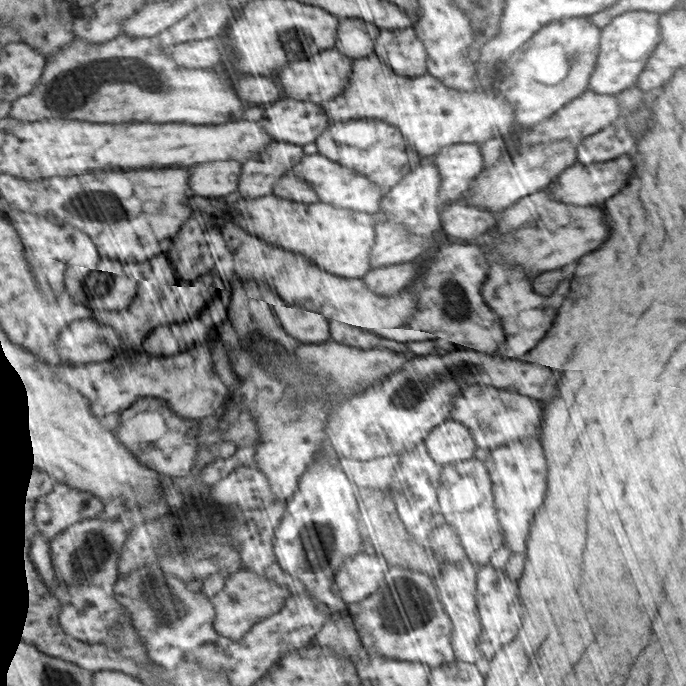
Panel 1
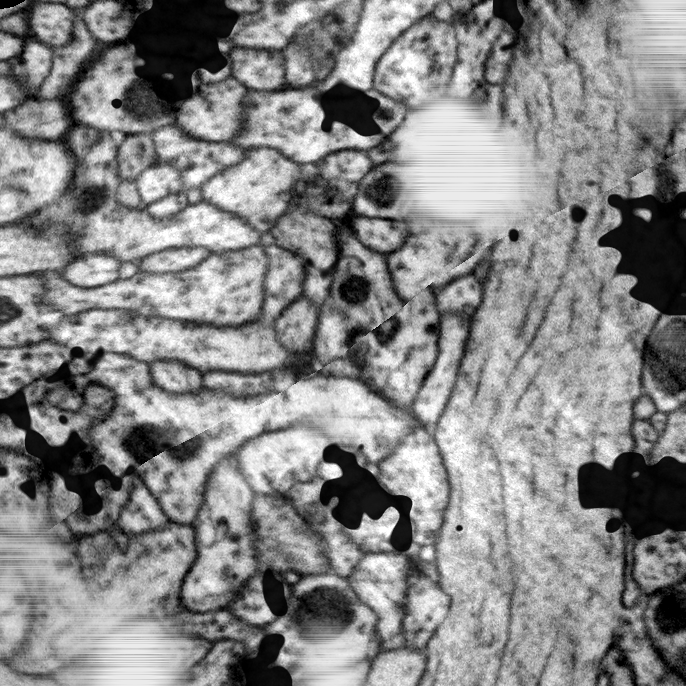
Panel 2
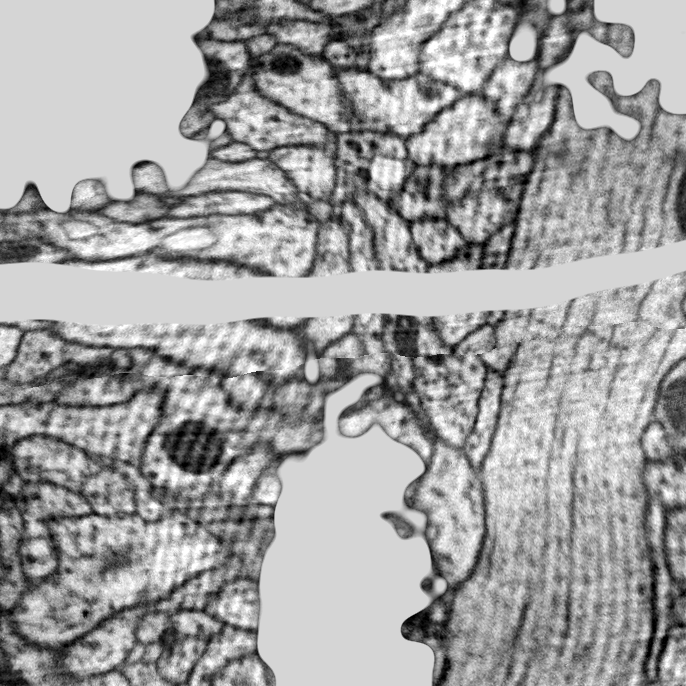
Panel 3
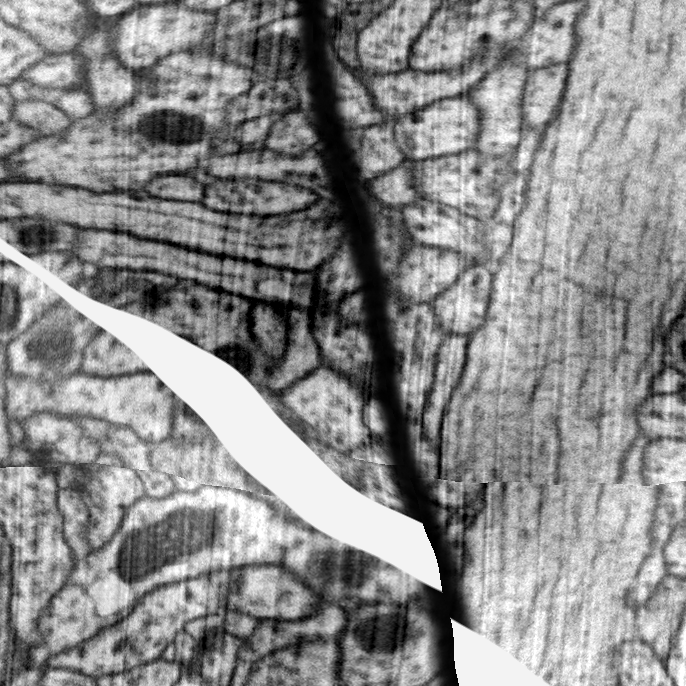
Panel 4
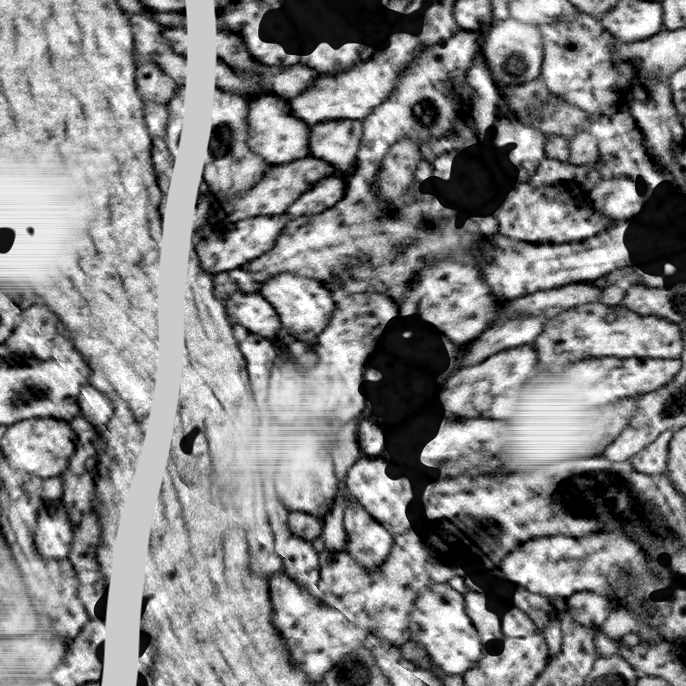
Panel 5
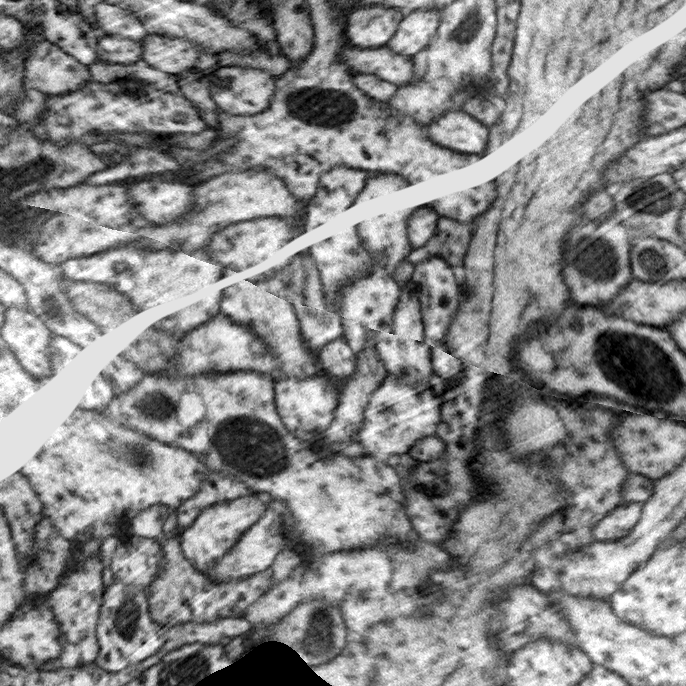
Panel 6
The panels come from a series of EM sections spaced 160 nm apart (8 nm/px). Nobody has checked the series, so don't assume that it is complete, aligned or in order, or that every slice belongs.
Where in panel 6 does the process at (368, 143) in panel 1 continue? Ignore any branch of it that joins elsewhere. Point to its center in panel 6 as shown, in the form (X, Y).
(247, 92)

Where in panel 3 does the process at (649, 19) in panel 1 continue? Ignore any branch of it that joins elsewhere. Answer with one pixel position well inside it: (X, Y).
(510, 81)

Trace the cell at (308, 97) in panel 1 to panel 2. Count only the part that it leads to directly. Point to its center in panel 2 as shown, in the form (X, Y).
(214, 115)

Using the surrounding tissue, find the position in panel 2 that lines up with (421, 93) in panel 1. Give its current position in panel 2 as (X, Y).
(299, 107)

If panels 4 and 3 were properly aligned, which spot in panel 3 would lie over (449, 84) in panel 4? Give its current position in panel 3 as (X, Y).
(452, 90)

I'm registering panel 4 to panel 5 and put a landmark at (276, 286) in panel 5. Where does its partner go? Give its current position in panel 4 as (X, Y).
(422, 281)

